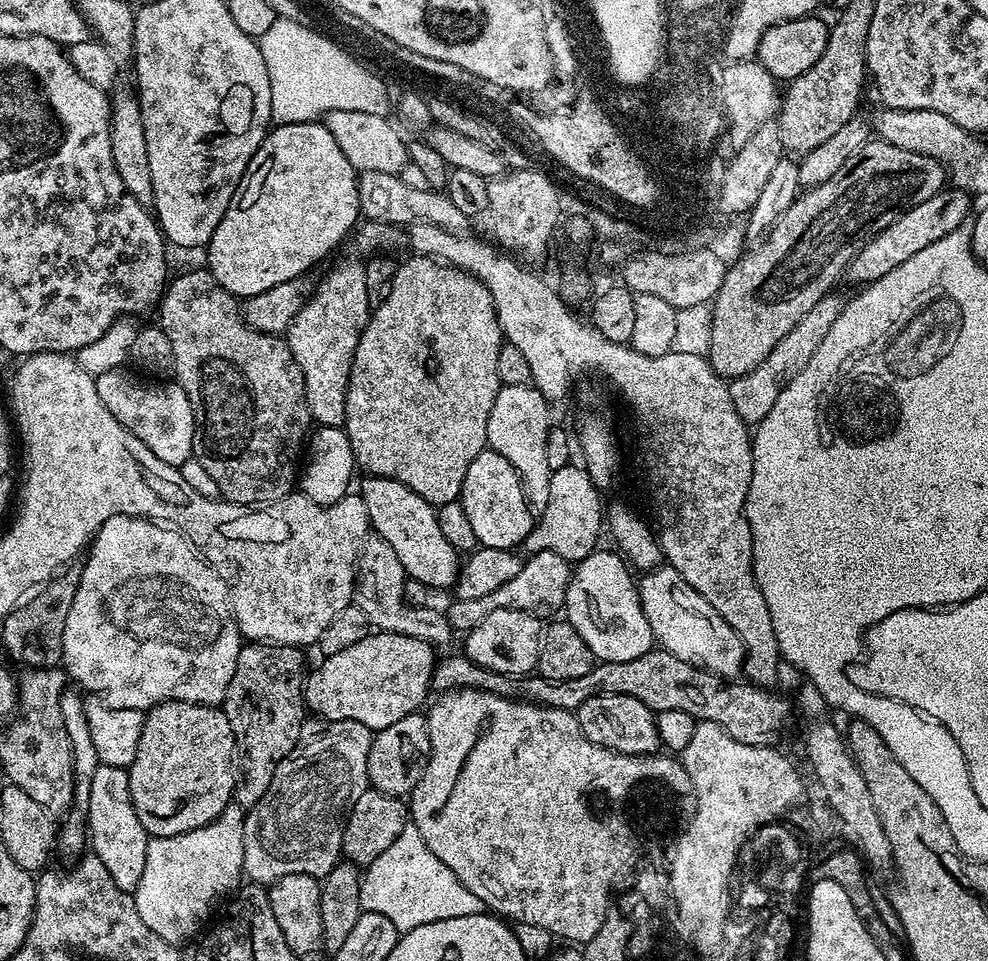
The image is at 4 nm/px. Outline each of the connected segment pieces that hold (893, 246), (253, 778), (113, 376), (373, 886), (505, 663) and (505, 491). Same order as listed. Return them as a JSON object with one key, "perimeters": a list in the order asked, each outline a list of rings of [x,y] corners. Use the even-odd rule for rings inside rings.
{"perimeters":[[[[948,186],[934,198],[922,202],[922,206],[914,206],[893,224],[887,224],[853,256],[846,269],[847,275],[852,275],[856,280],[864,280],[860,282],[871,282],[890,274],[894,266],[902,266],[906,258],[914,258],[918,250],[926,250],[926,246],[938,242],[938,238],[946,238],[946,234],[961,227],[969,219],[968,200],[970,201],[969,193],[955,186]]],[[[259,642],[245,643],[238,654],[238,666],[234,670],[234,678],[230,678],[228,683],[222,707],[230,722],[230,730],[234,730],[236,735],[238,783],[234,800],[245,810],[253,808],[268,793],[278,762],[282,762],[292,753],[294,746],[300,740],[300,733],[305,731],[304,682],[306,667],[304,668],[304,654],[298,648],[285,648]]],[[[115,368],[96,377],[98,398],[102,398],[106,410],[110,410],[126,430],[134,432],[152,453],[162,458],[162,462],[179,466],[193,459],[196,415],[184,387],[179,382],[147,384],[124,371]]],[[[411,823],[398,834],[387,850],[382,850],[374,862],[363,869],[360,881],[360,907],[363,911],[390,918],[396,931],[403,934],[426,922],[442,922],[442,918],[479,916],[485,911],[484,903],[446,867],[426,846],[422,834]]],[[[499,608],[494,610],[494,614],[486,614],[486,618],[471,628],[463,640],[463,655],[478,666],[503,676],[524,678],[540,663],[542,620],[517,608]]],[[[485,450],[478,454],[478,458],[474,458],[474,462],[470,462],[470,470],[466,470],[466,478],[460,491],[459,503],[463,504],[466,510],[466,518],[470,518],[470,526],[474,526],[477,545],[486,548],[515,549],[520,546],[516,544],[523,545],[527,541],[528,535],[532,533],[534,509],[528,502],[524,482],[514,470],[514,466],[510,466],[510,462],[506,462],[506,458],[502,458],[502,454]]]]}

